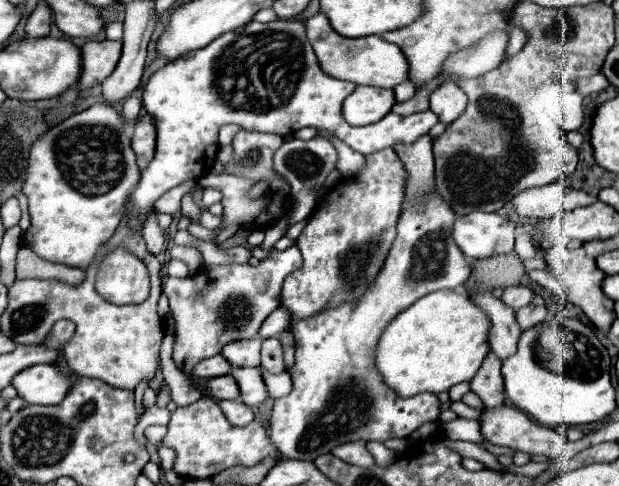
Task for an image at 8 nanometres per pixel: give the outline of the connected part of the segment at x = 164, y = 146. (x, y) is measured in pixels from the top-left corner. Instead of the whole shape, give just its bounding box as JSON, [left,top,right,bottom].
[128,20,438,232]

